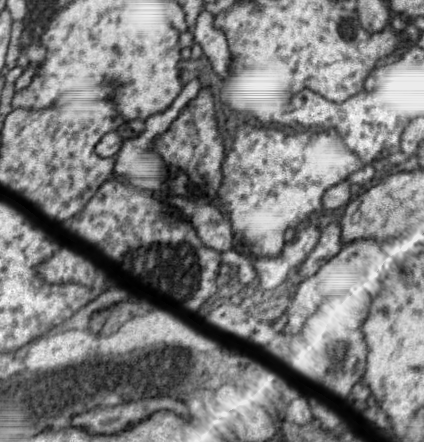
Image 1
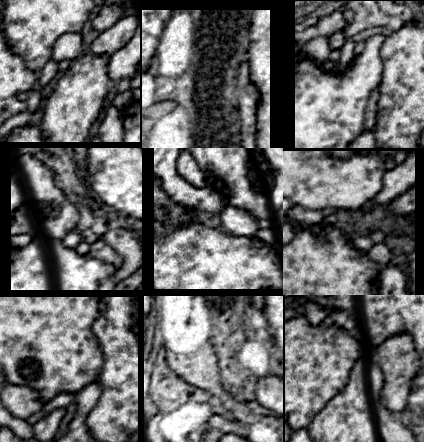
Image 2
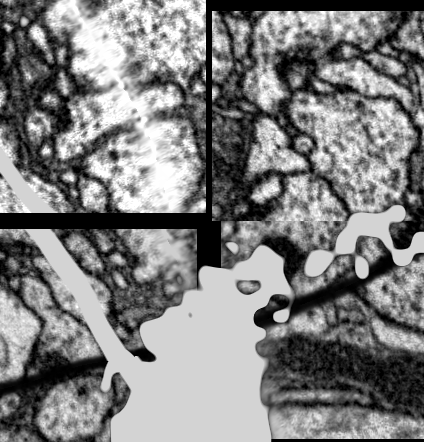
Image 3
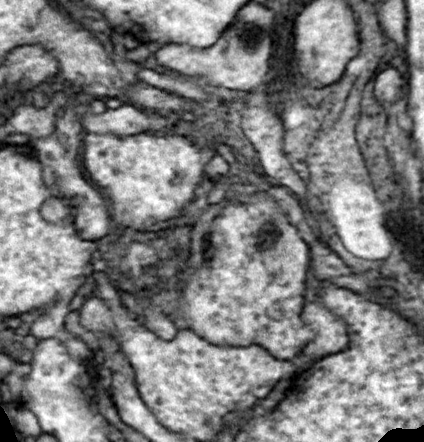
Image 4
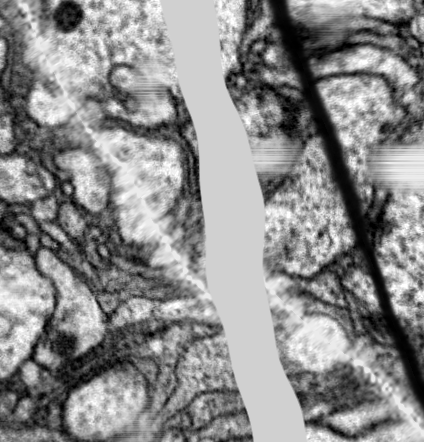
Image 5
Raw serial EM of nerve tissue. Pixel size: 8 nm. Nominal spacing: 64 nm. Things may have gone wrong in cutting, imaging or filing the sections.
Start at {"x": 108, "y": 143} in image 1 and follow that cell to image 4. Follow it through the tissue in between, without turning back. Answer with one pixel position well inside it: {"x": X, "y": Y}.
{"x": 165, "y": 328}

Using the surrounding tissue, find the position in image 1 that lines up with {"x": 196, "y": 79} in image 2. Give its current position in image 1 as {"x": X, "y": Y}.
{"x": 86, "y": 364}

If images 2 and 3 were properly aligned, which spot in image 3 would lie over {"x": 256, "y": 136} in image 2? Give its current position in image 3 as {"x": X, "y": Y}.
{"x": 297, "y": 403}

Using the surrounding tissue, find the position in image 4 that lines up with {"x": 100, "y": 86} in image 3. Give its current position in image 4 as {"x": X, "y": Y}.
{"x": 35, "y": 165}

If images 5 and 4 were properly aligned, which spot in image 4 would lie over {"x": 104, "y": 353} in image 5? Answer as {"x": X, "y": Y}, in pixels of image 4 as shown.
{"x": 277, "y": 67}

